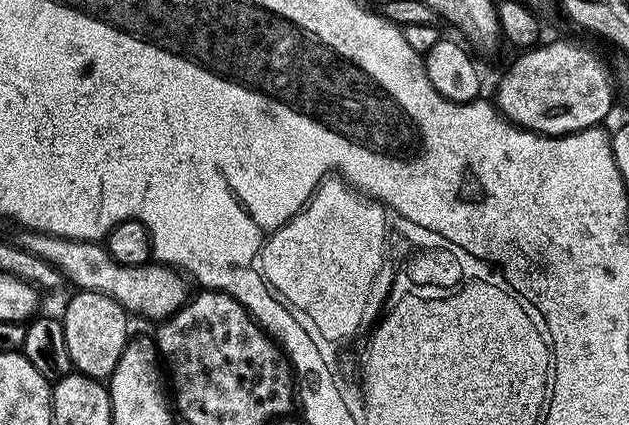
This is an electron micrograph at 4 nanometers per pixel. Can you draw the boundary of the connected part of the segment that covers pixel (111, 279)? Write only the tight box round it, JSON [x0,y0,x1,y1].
[20,231,188,323]

